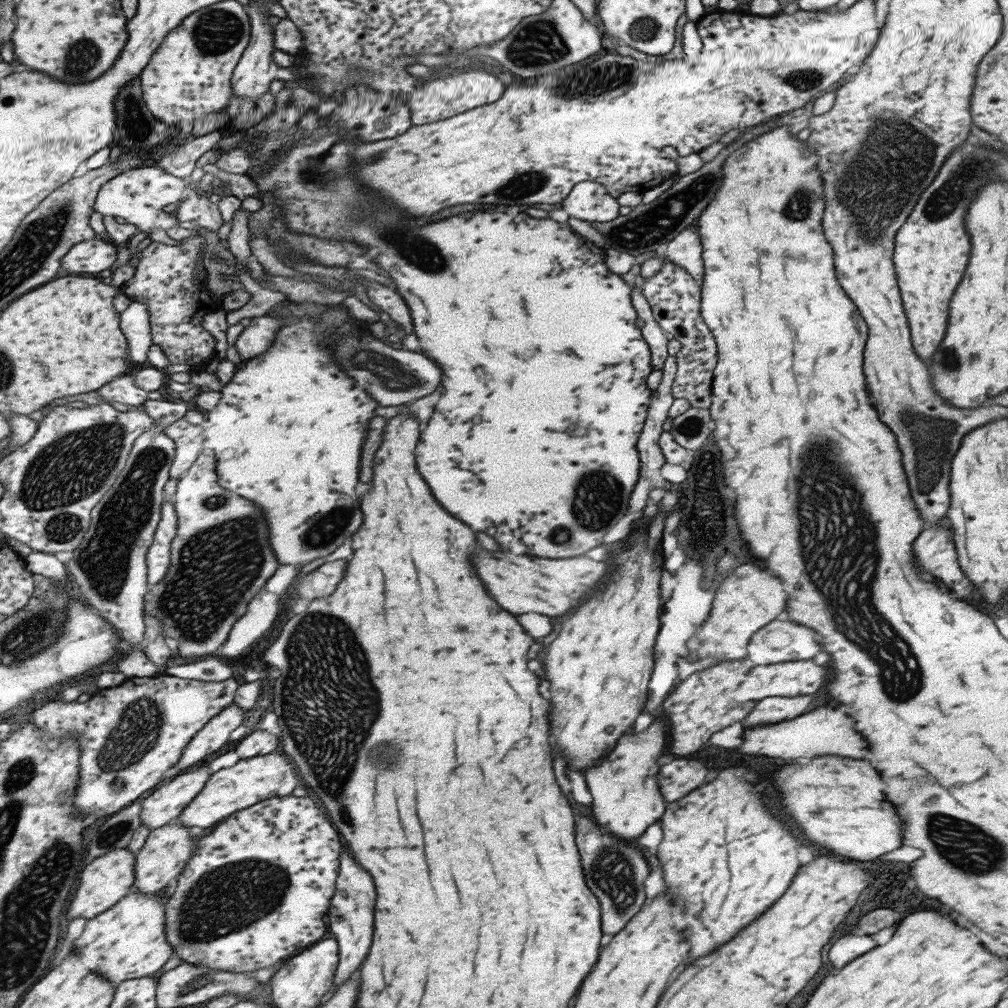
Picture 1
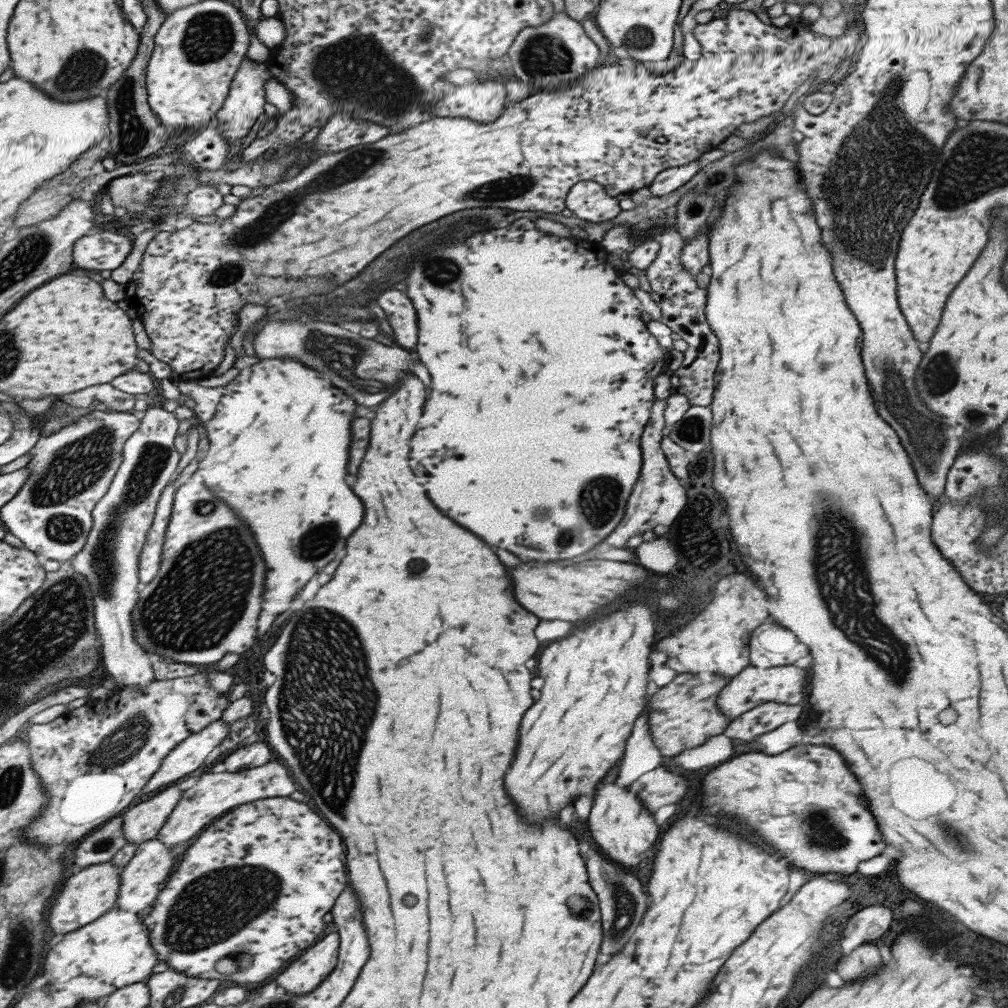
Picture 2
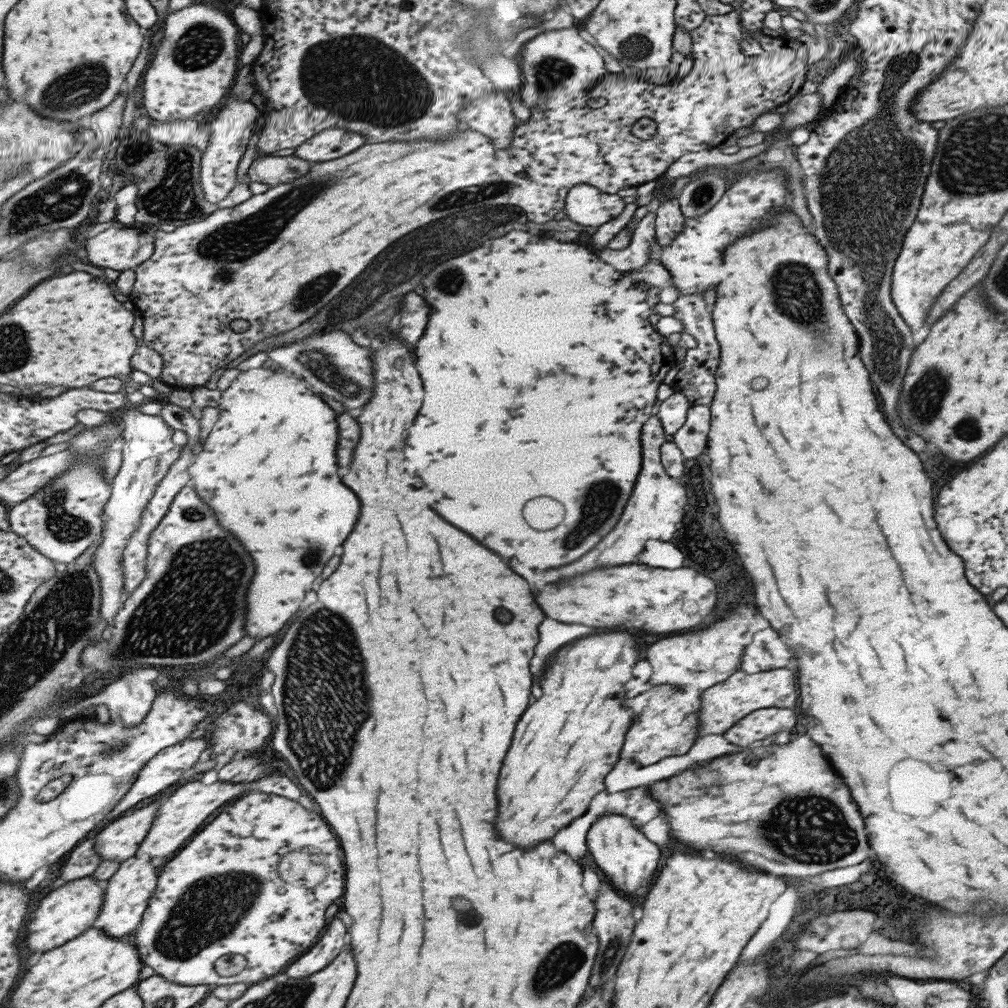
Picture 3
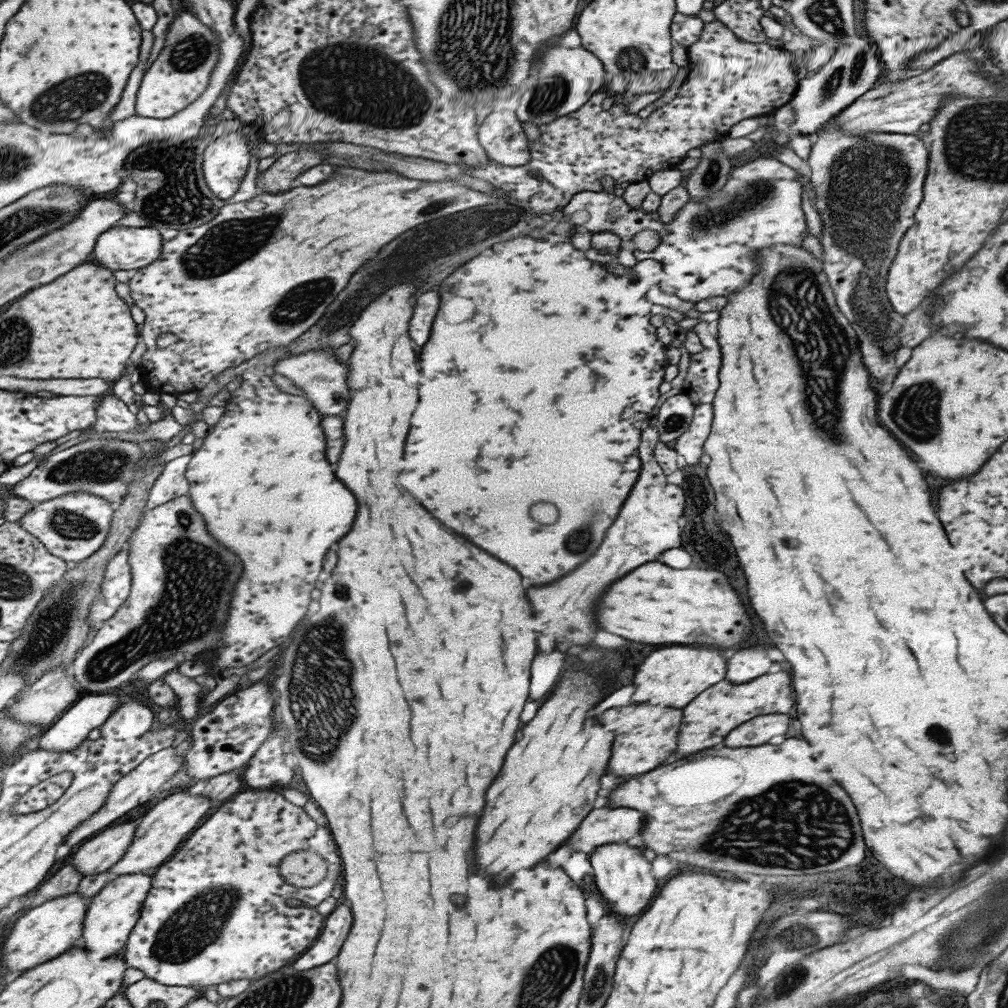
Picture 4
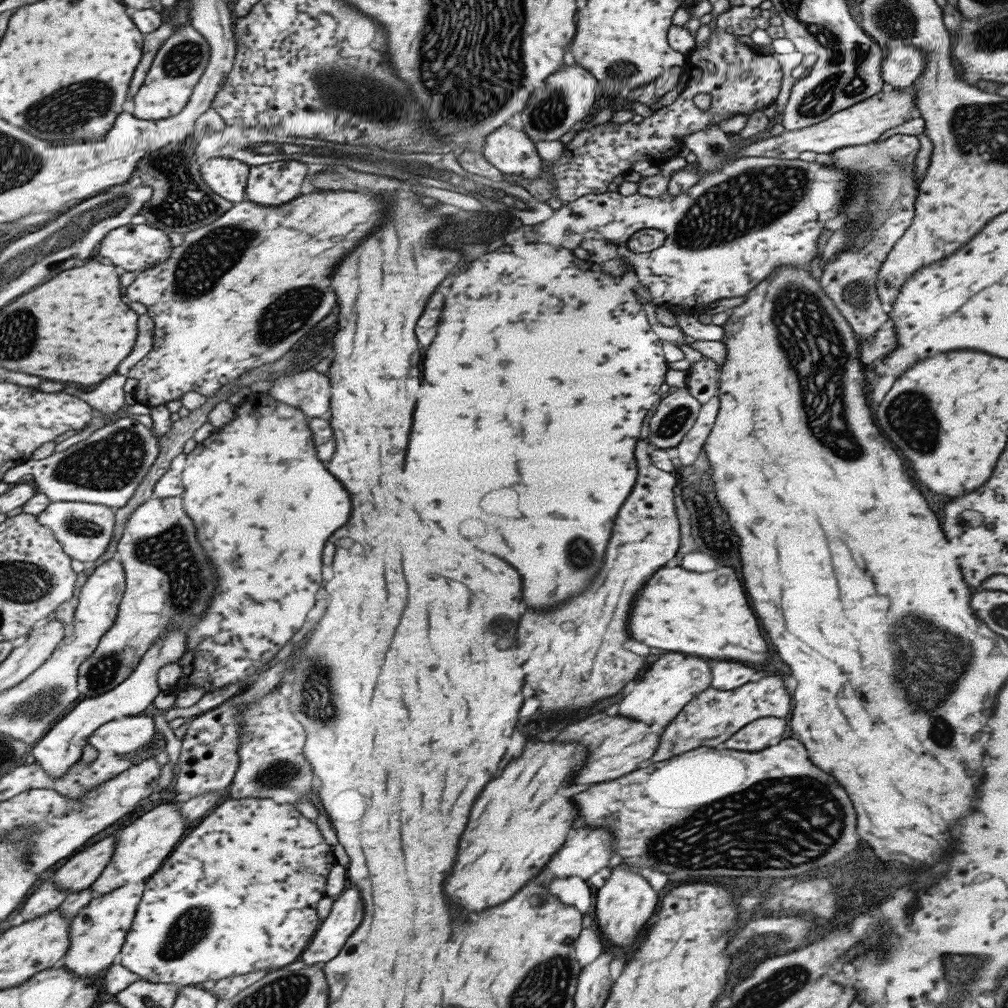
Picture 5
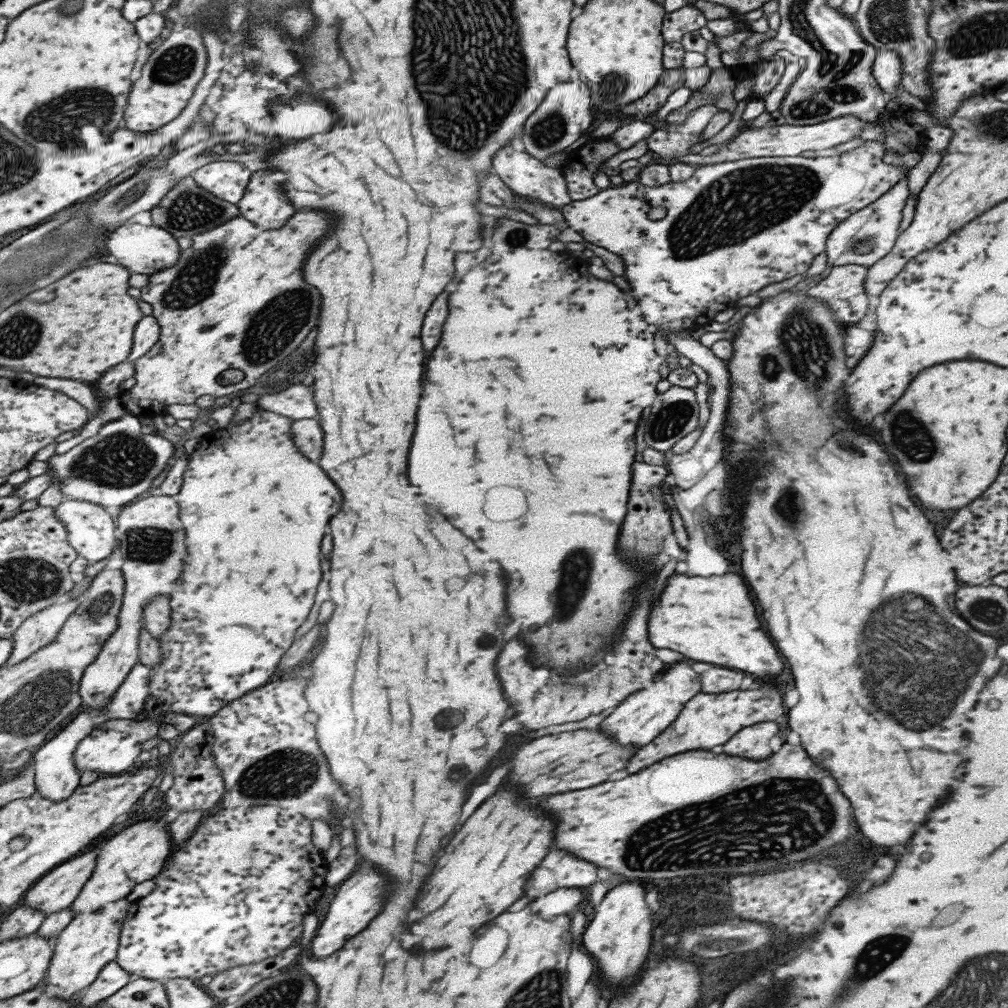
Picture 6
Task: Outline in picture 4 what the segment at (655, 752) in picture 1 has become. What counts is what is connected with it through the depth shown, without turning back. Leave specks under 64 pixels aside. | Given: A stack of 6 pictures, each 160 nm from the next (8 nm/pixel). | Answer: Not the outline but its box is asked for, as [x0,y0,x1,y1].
[588,842,655,917]

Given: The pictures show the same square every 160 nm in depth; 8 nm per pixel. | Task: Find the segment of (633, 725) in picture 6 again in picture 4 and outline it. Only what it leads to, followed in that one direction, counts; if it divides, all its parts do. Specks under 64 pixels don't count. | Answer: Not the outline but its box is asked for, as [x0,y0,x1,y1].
[631,646,725,709]

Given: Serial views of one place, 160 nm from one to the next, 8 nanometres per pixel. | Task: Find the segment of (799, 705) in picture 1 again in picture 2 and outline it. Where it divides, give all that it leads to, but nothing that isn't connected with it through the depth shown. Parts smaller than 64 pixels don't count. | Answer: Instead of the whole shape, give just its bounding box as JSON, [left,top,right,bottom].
[723,702,801,740]

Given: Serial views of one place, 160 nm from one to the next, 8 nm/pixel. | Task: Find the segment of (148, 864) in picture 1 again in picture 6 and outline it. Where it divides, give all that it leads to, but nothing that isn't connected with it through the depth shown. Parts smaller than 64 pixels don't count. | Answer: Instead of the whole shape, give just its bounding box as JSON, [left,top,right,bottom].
[47,898,131,998]

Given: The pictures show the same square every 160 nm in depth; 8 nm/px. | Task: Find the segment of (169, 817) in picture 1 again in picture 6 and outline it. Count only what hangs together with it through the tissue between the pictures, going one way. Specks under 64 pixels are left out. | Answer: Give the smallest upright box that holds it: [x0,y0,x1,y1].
[22,849,98,916]

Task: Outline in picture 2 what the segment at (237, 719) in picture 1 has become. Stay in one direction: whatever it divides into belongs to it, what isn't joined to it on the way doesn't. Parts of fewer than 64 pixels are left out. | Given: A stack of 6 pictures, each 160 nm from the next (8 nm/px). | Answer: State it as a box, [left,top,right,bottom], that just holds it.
[144,719,227,793]

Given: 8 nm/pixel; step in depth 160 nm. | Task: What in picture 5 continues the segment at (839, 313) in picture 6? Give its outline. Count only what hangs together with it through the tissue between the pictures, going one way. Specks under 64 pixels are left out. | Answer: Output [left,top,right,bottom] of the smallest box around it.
[818,134,919,340]

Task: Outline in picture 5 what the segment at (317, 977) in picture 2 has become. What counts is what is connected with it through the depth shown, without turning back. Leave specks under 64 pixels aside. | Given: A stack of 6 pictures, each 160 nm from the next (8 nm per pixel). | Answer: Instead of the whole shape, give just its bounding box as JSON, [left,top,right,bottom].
[298,886,363,965]

